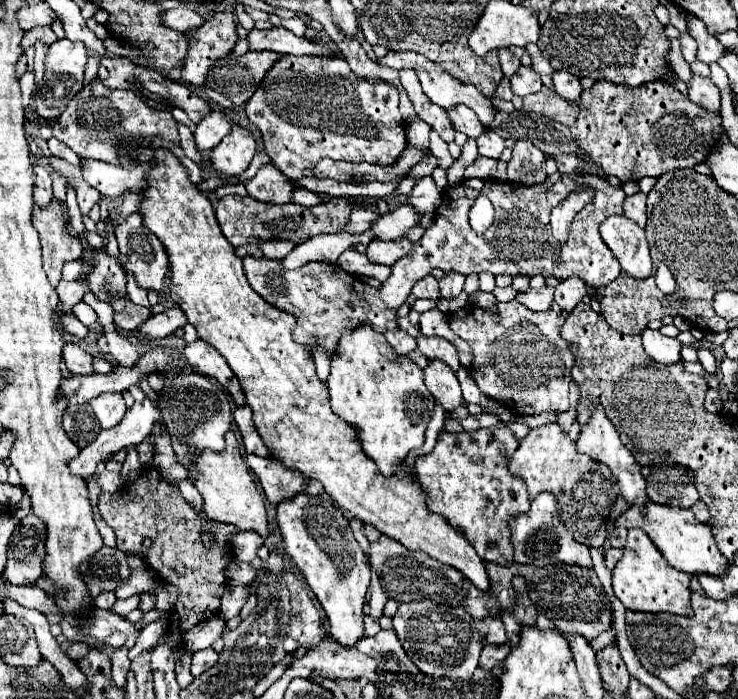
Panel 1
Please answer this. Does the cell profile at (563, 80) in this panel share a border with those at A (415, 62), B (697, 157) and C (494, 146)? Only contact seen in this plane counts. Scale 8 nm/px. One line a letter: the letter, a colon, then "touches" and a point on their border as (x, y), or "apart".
A: apart
B: touches (569, 101)
C: apart

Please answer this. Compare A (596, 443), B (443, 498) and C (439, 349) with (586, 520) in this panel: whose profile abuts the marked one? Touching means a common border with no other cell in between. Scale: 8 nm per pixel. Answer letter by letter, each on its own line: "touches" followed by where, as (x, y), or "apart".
A: touches (602, 463)
B: touches (514, 473)
C: apart

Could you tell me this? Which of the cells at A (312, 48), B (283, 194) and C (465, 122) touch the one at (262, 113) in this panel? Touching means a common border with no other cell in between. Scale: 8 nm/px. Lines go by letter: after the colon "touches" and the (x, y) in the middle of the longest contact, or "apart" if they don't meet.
A: touches (307, 55)
B: touches (279, 169)
C: apart

